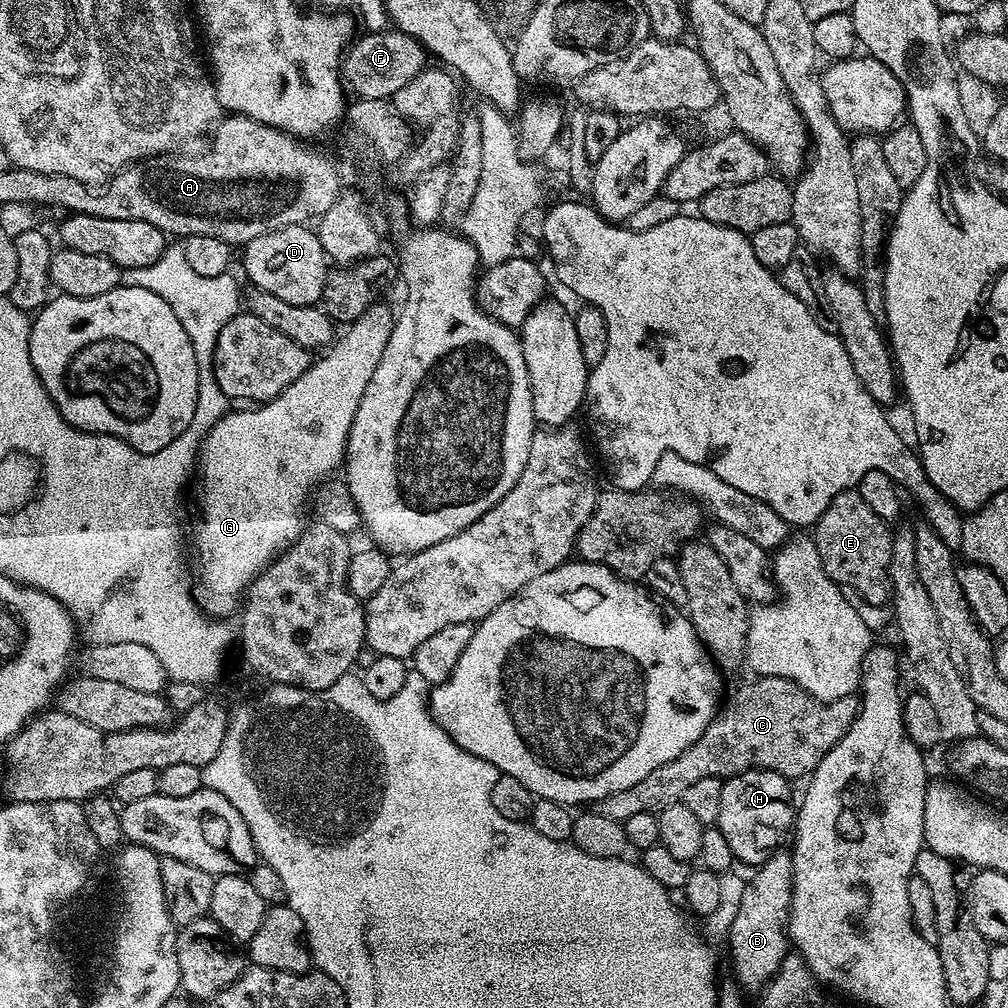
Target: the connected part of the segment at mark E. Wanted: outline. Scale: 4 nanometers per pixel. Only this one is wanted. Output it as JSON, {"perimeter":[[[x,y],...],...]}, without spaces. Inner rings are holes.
{"perimeter":[[[856,490],[834,497],[814,525],[814,541],[825,574],[849,593],[857,592],[868,604],[887,605],[892,594],[892,536],[887,528],[885,521],[880,520],[874,510],[866,506],[866,502],[862,502]]]}

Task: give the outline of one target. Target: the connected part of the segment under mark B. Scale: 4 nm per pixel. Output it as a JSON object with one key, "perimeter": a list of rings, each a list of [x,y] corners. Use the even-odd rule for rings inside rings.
{"perimeter":[[[777,850],[753,872],[756,873],[752,881],[740,892],[732,925],[728,928],[732,968],[736,971],[734,979],[748,994],[759,993],[790,952],[786,929],[788,917],[792,915],[792,857],[787,851]]]}

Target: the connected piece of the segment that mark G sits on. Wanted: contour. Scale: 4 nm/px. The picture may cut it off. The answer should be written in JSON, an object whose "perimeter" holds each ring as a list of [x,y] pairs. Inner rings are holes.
{"perimeter":[[[377,302],[370,305],[366,310],[366,314],[362,314],[357,320],[351,321],[351,323],[345,327],[348,329],[346,329],[341,336],[339,333],[339,335],[335,337],[331,347],[321,355],[325,356],[322,357],[317,364],[316,361],[309,363],[308,369],[302,374],[302,378],[298,378],[293,384],[286,386],[286,390],[282,390],[282,394],[278,394],[273,400],[265,400],[257,403],[255,406],[245,407],[248,408],[245,412],[230,410],[211,430],[208,431],[207,438],[205,438],[203,444],[200,445],[198,467],[194,476],[196,479],[195,484],[197,483],[196,508],[200,511],[200,521],[196,524],[196,552],[200,555],[198,603],[201,609],[203,609],[209,617],[224,618],[227,617],[227,612],[234,611],[233,613],[235,613],[249,585],[252,584],[256,577],[259,576],[260,573],[280,555],[280,553],[286,551],[286,549],[288,549],[288,547],[300,536],[300,533],[304,531],[306,527],[306,519],[304,520],[304,503],[306,503],[307,500],[309,503],[314,489],[324,484],[324,482],[335,473],[332,471],[334,471],[336,467],[336,471],[341,467],[342,461],[344,460],[344,448],[348,444],[348,431],[354,422],[354,414],[358,410],[358,402],[362,402],[362,394],[370,382],[374,370],[378,370],[378,362],[382,362],[382,350],[386,350],[386,342],[390,342],[393,323],[393,309],[388,309],[387,306],[384,305],[384,302]]]}

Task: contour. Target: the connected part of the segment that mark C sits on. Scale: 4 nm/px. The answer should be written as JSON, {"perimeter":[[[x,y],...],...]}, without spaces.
{"perimeter":[[[762,676],[752,681],[754,681],[753,684],[742,685],[733,694],[728,709],[725,712],[724,709],[717,711],[716,717],[708,723],[702,736],[682,755],[674,758],[674,762],[666,762],[666,766],[658,766],[658,770],[646,774],[646,778],[642,778],[642,782],[638,782],[626,790],[606,794],[606,798],[595,801],[594,810],[598,814],[602,814],[602,818],[614,818],[621,822],[639,812],[658,814],[662,810],[666,810],[666,806],[681,803],[688,787],[693,782],[698,782],[698,778],[710,778],[711,776],[727,778],[749,772],[751,768],[765,768],[771,772],[777,772],[788,777],[792,782],[796,782],[799,776],[801,778],[811,776],[818,766],[818,762],[822,762],[825,754],[843,738],[846,730],[850,730],[856,717],[857,697],[851,695],[838,701],[824,703],[814,699],[804,689],[786,678]]]}

